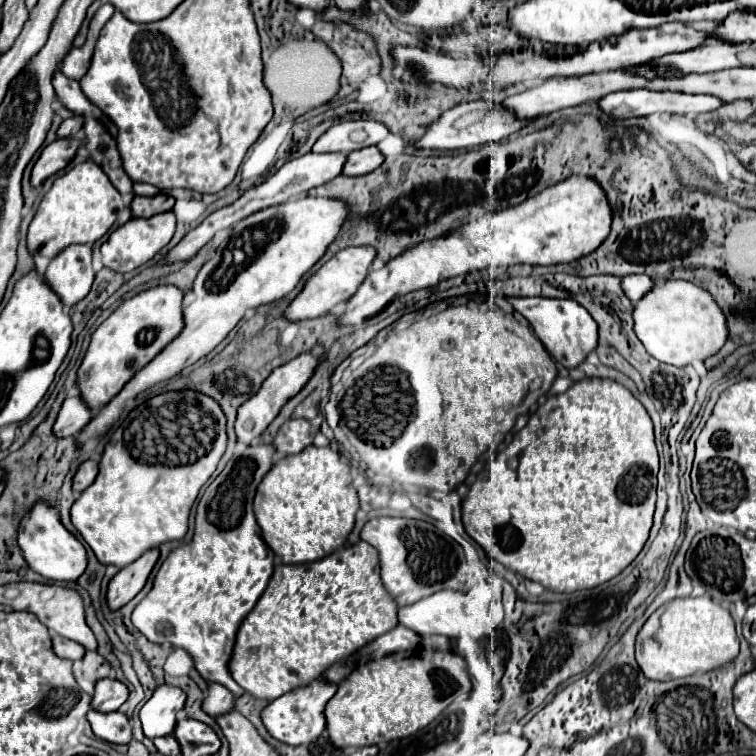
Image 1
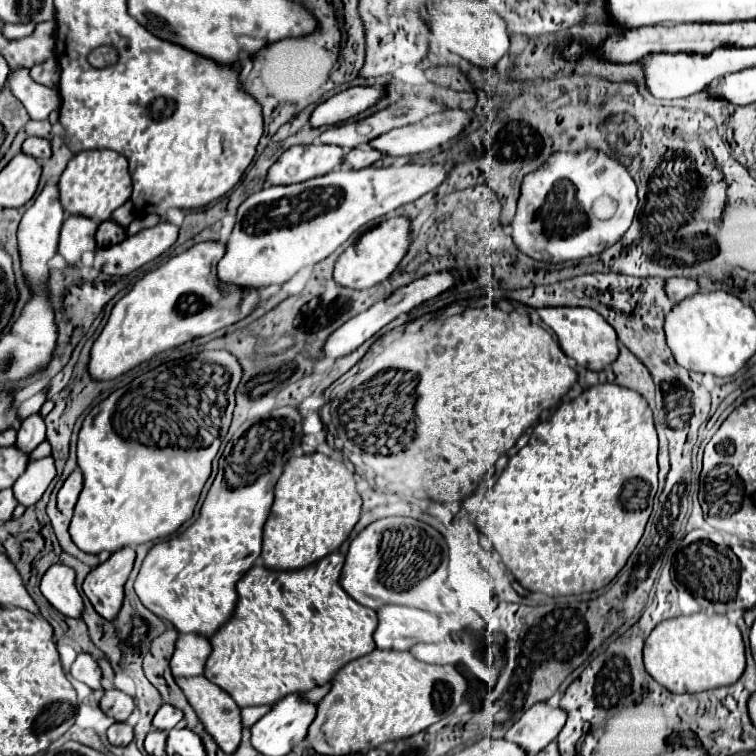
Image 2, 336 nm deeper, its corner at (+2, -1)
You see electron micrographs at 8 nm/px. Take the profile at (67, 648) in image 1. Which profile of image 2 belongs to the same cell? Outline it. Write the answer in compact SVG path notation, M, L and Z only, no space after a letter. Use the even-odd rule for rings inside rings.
M79 653L77 659L73 661L69 673L71 673L73 679L83 681L91 689L95 689L95 691L101 689L101 685L99 685L99 681L101 681L101 669L99 669L97 661L89 653Z

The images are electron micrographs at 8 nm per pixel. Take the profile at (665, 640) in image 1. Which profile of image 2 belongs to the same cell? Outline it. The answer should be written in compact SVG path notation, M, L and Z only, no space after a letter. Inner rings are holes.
M679 586L678 604L683 617L661 621L645 639L643 661L647 673L671 693L699 693L733 685L745 669L745 645L737 627L744 611L737 613L731 607L727 613L709 613L683 586Z

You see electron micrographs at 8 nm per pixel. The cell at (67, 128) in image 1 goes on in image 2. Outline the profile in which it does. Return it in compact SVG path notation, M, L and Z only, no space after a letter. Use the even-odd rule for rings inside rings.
M27 137L25 143L23 143L23 153L45 163L45 161L51 159L51 143L43 137Z

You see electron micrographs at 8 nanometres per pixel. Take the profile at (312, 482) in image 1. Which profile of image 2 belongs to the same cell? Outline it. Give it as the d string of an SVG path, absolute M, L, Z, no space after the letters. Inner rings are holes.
M311 453L293 457L285 463L285 469L281 473L281 479L275 487L275 501L271 505L267 523L263 527L263 563L269 569L277 571L289 571L289 569L303 569L305 565L311 565L325 555L337 551L341 543L349 537L355 523L359 521L361 511L361 497L355 489L353 473L341 463L335 461L323 453Z

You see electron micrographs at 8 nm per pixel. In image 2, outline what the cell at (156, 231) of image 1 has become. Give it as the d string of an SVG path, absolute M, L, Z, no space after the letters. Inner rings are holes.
M161 221L155 227L141 229L139 233L127 237L123 243L99 249L93 267L107 275L129 275L167 251L177 241L177 231L179 227L169 221Z

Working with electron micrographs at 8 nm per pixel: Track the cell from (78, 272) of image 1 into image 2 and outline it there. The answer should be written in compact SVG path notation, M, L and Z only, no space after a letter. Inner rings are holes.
M75 215L63 221L61 237L59 237L59 253L69 267L79 263L85 251L97 251L97 243L95 243L97 227L99 225L93 219L75 217Z

